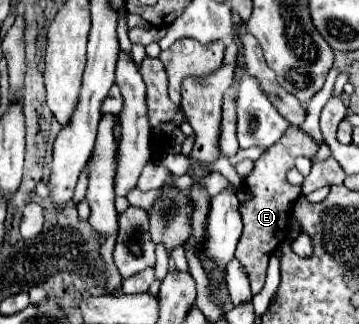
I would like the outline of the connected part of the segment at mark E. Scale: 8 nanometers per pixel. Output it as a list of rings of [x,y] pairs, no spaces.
[[[289,128],[285,132],[285,136],[273,144],[257,162],[255,168],[251,170],[249,176],[245,176],[243,186],[251,192],[251,200],[241,202],[239,212],[243,216],[243,236],[237,244],[237,252],[235,258],[241,262],[243,270],[249,276],[251,282],[251,292],[259,294],[263,284],[265,284],[265,270],[267,270],[267,262],[269,256],[279,248],[279,244],[287,238],[287,230],[289,230],[289,218],[291,218],[291,208],[295,204],[295,200],[301,194],[299,186],[293,186],[287,182],[285,174],[287,170],[291,170],[295,166],[295,158],[297,156],[307,156],[313,158],[313,154],[319,150],[317,144],[313,144],[313,140],[301,130],[301,128]]]

